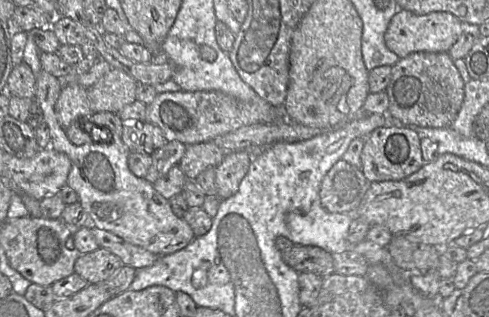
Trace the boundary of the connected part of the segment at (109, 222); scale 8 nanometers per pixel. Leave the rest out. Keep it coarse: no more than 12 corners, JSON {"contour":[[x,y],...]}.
{"contour":[[35,76],[50,147],[89,224],[160,256],[194,240],[122,135],[71,143],[55,113],[63,81]]}

